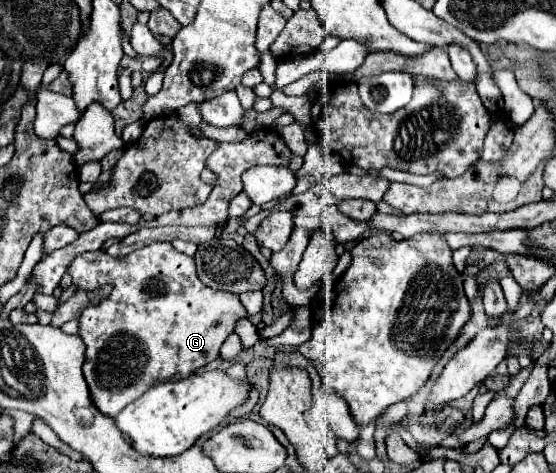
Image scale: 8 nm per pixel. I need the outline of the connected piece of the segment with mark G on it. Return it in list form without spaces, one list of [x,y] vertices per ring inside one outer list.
[[[158,241],[120,259],[112,259],[104,251],[84,253],[72,261],[68,273],[72,275],[72,283],[80,289],[96,289],[104,283],[114,285],[106,299],[94,307],[86,307],[86,311],[82,311],[78,317],[78,335],[86,345],[86,361],[82,365],[82,373],[88,383],[92,403],[106,417],[120,413],[124,405],[146,393],[152,383],[190,377],[200,367],[214,361],[226,337],[234,333],[236,321],[248,317],[238,295],[206,287],[196,275],[194,259],[176,251],[170,243]]]

